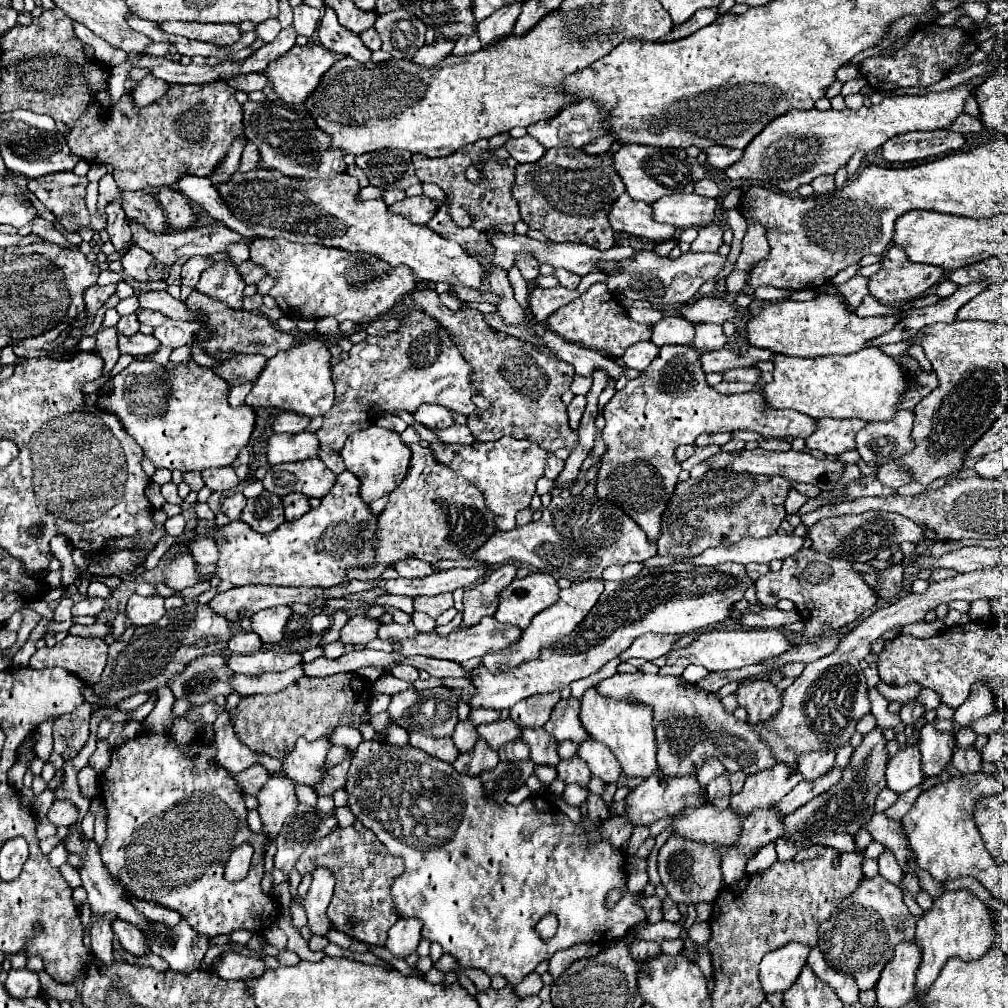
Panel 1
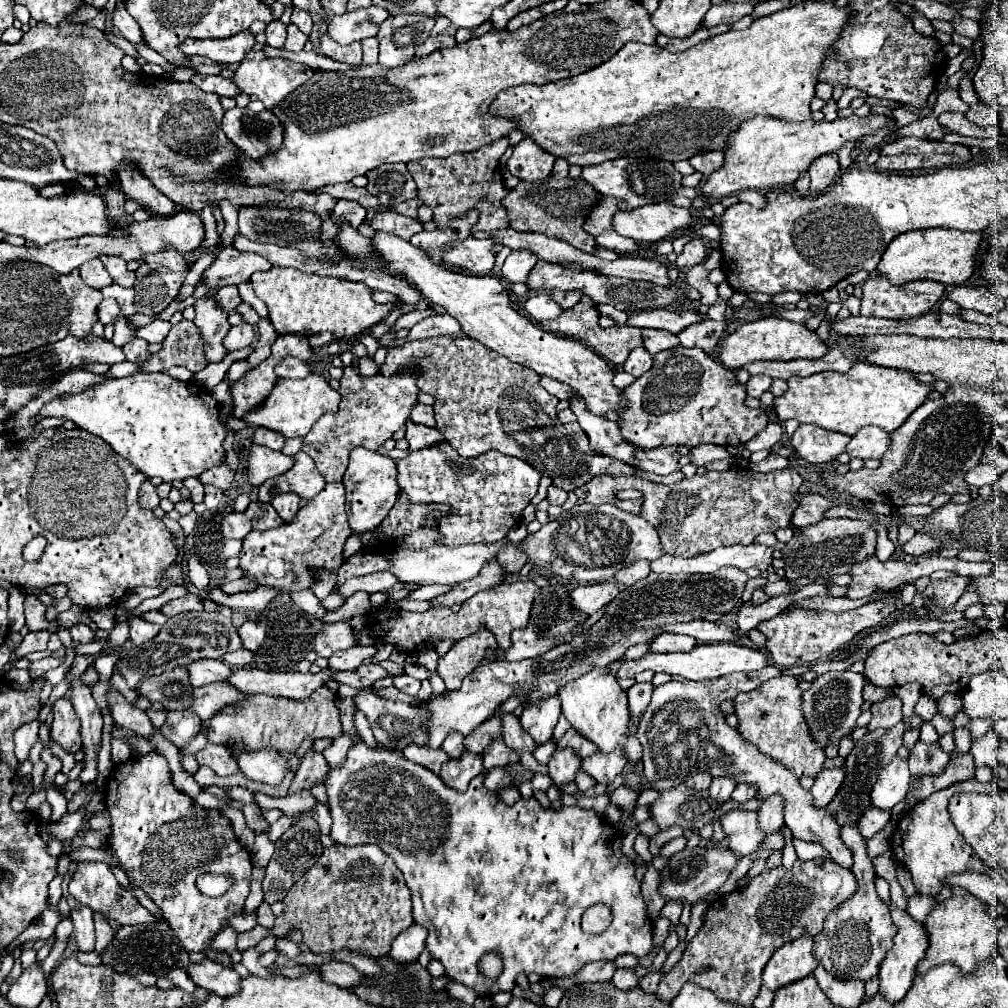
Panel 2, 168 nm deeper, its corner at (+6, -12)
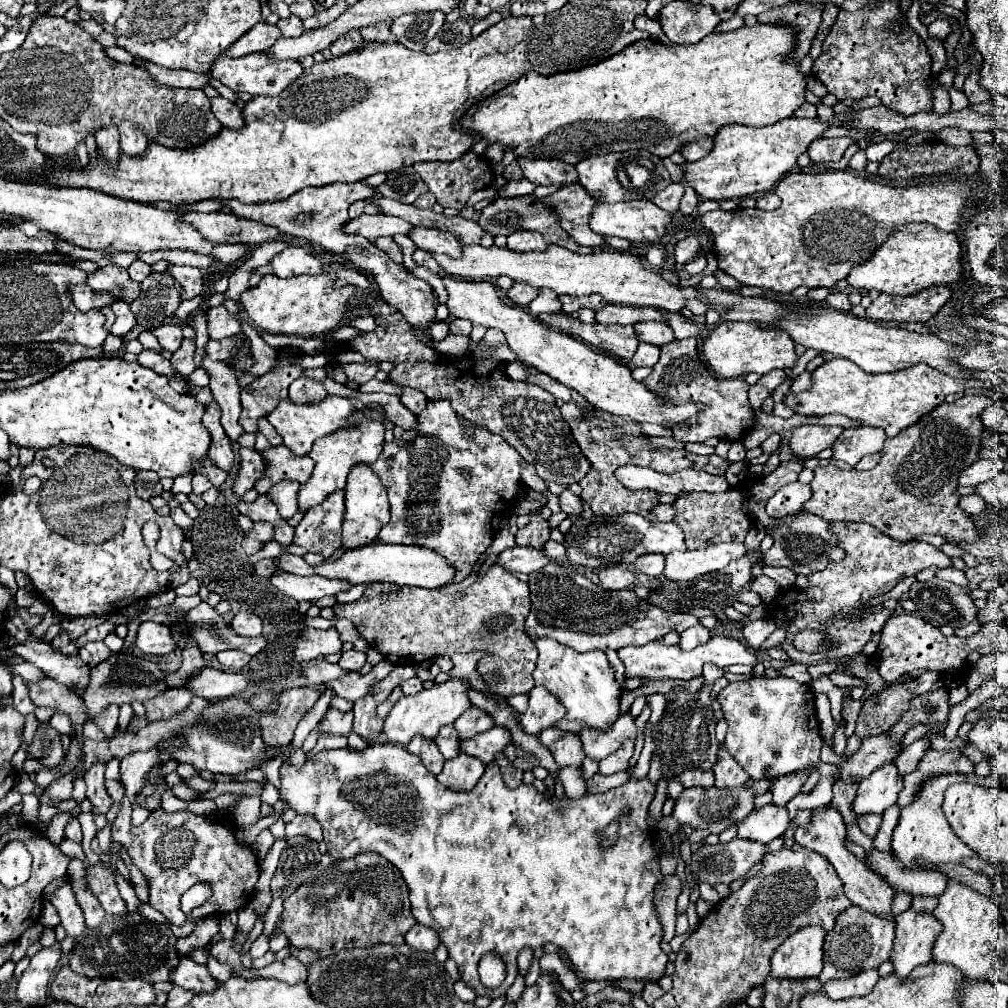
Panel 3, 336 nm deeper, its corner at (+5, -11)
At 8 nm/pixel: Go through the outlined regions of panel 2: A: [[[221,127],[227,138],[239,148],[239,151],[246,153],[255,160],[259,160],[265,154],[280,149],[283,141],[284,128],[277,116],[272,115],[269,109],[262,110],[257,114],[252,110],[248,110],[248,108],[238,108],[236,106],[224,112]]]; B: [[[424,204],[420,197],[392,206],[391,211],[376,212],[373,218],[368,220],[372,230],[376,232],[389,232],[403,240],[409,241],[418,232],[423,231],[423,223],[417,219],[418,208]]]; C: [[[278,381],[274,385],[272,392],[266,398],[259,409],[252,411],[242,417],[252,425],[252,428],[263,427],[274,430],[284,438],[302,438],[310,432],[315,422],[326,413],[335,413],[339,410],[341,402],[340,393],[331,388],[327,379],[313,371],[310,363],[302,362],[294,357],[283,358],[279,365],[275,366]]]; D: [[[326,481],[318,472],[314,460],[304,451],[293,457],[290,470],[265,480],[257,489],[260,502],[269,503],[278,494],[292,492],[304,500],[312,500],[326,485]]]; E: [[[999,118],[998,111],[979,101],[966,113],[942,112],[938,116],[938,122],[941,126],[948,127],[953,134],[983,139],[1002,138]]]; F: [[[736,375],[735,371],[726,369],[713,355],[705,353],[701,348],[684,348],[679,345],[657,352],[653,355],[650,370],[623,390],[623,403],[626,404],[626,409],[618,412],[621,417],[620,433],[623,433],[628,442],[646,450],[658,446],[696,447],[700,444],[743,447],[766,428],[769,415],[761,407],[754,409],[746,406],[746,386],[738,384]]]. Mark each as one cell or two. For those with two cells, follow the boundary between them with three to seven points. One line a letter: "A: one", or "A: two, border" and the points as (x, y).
A: one
B: two, border (391, 211), (403, 213), (416, 219)
C: two, border (314, 372), (303, 378), (279, 378)
D: one
E: two, border (965, 113), (964, 115), (978, 126), (998, 125)
F: one

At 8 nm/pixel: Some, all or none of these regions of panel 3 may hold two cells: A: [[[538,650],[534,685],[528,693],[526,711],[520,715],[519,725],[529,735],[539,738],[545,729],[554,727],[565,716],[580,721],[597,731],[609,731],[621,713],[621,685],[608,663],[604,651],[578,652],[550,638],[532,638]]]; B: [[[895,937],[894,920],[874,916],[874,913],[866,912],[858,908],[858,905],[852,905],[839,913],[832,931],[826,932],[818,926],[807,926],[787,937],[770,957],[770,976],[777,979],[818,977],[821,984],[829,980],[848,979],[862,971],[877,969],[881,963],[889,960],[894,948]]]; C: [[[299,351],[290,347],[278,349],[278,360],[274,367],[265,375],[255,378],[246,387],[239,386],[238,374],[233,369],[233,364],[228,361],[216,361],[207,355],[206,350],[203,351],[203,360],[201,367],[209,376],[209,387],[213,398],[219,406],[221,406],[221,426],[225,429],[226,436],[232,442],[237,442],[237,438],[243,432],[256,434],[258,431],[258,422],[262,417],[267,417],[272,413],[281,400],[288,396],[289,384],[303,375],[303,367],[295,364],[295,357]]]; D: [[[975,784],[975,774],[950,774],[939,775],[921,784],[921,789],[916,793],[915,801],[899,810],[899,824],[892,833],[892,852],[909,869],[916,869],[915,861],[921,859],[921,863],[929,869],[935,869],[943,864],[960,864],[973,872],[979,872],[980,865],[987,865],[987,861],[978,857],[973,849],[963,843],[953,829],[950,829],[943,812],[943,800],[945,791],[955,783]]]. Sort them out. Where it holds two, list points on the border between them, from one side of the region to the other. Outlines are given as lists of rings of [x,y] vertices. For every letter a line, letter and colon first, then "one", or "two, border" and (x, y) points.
A: two, border (536, 687), (544, 686), (562, 705), (566, 715)
B: two, border (827, 932), (822, 944), (822, 969), (818, 976)
C: two, border (242, 387), (239, 392), (241, 410), (237, 421), (244, 431)
D: one

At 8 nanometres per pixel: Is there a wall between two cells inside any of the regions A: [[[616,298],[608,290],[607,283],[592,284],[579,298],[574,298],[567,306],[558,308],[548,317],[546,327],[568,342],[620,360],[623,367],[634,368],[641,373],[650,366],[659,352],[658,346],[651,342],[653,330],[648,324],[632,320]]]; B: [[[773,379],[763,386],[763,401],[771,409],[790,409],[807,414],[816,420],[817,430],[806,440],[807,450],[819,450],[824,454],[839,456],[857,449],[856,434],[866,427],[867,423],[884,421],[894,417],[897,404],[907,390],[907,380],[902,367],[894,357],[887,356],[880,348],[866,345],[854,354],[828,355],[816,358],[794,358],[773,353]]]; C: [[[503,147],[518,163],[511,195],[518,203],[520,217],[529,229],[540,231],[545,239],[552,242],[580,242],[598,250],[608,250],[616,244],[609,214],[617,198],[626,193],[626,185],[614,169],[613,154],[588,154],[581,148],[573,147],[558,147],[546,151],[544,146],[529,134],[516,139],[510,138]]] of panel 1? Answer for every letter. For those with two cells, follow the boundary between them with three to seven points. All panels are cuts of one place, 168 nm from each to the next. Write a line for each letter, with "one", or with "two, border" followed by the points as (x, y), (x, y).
A: two, border (650, 341), (636, 341), (625, 351), (620, 359)
B: two, border (816, 421), (821, 417), (831, 417), (859, 418), (867, 422)
C: two, border (547, 151), (536, 161), (518, 163)

